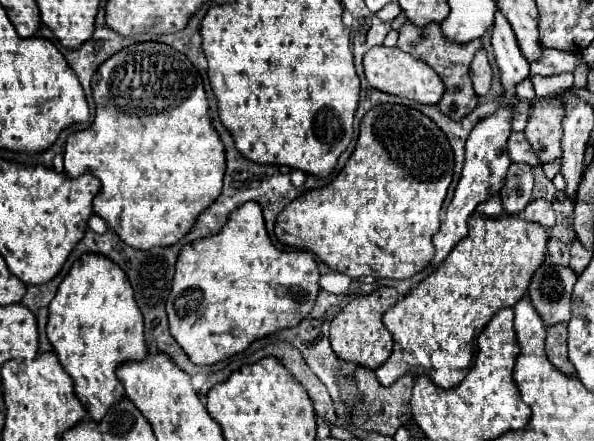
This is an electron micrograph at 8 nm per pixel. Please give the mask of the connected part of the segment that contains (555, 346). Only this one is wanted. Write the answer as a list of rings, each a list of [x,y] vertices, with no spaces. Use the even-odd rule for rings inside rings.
[[[565,322],[547,328],[545,350],[547,350],[549,362],[557,370],[561,370],[565,374],[575,374],[575,368],[571,366],[571,362],[567,358],[567,324]]]

